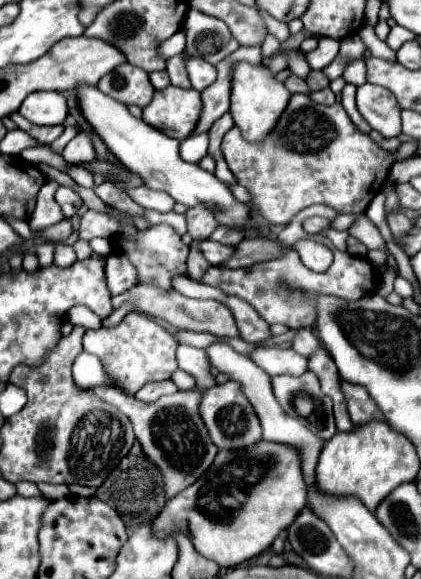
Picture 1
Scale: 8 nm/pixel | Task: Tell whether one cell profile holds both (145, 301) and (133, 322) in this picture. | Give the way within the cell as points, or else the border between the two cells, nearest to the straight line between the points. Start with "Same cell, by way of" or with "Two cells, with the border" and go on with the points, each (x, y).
Two cells, with the border (135, 310), (143, 314), (148, 314), (154, 319), (158, 319), (158, 321), (162, 322)

